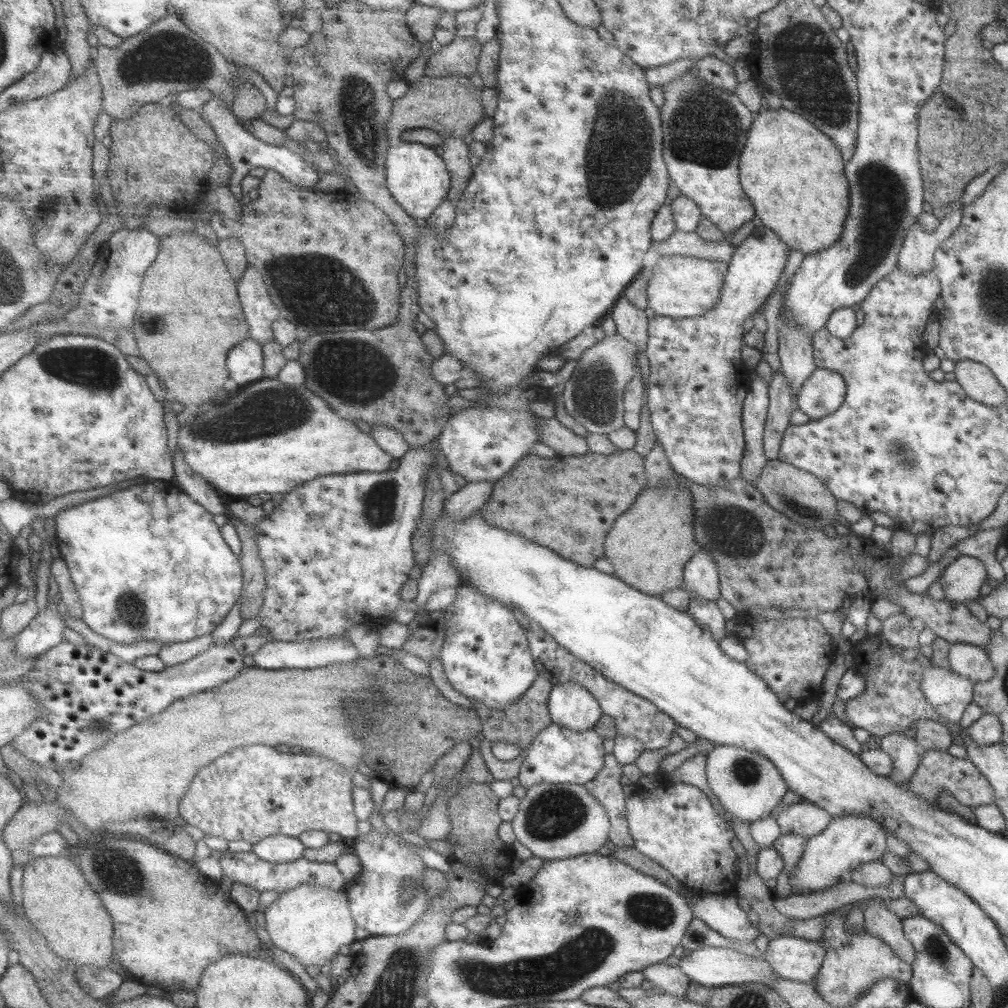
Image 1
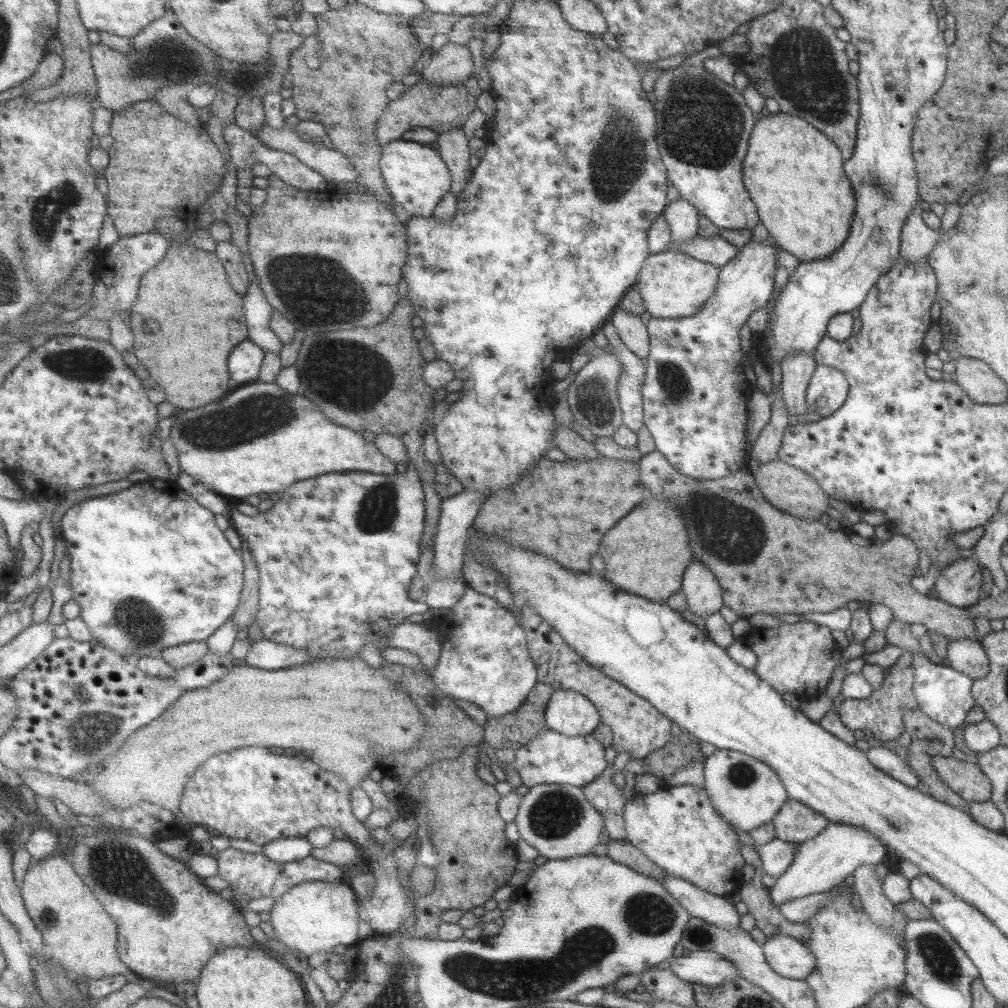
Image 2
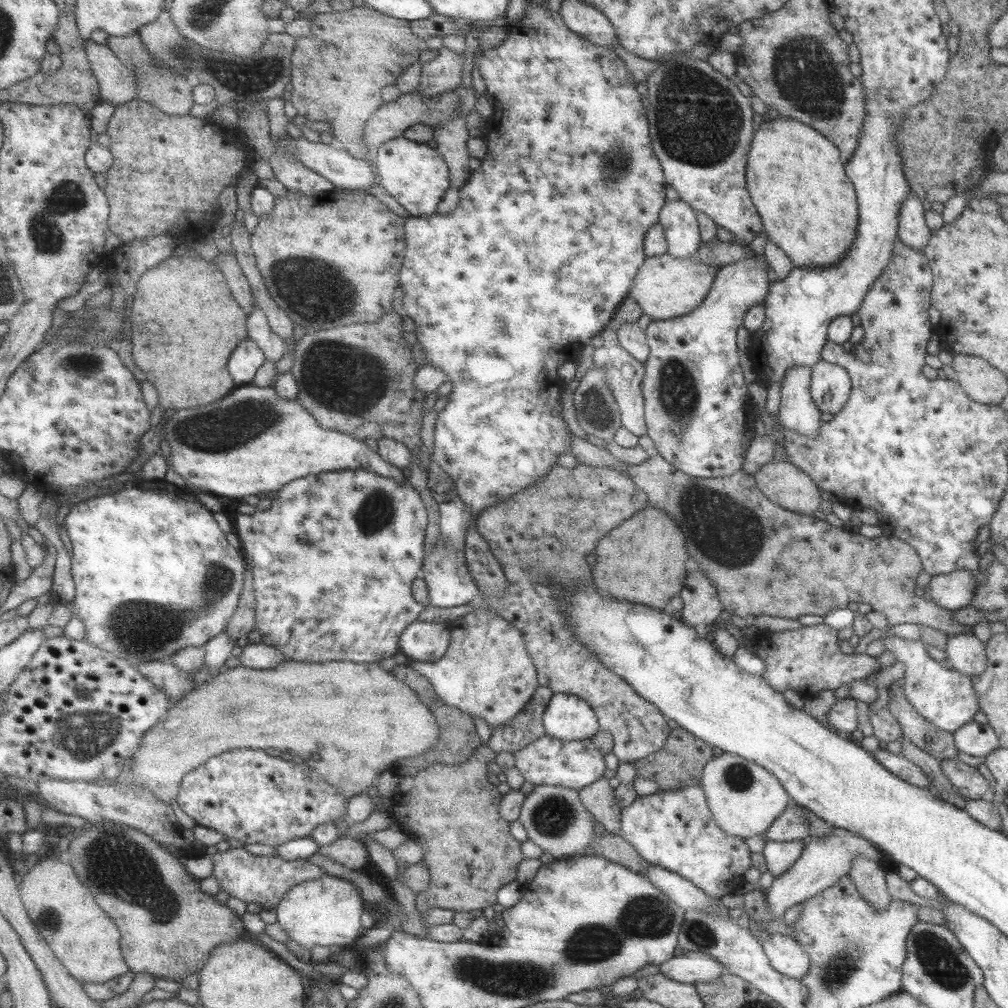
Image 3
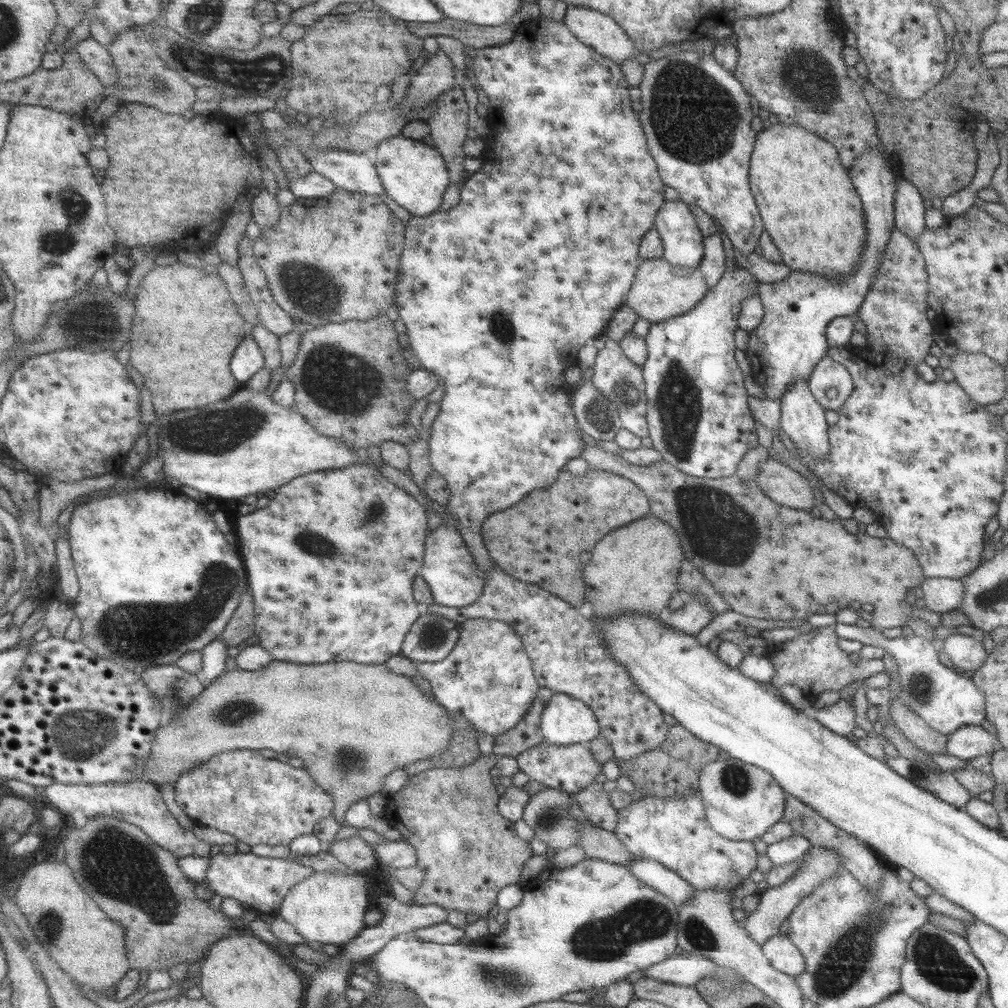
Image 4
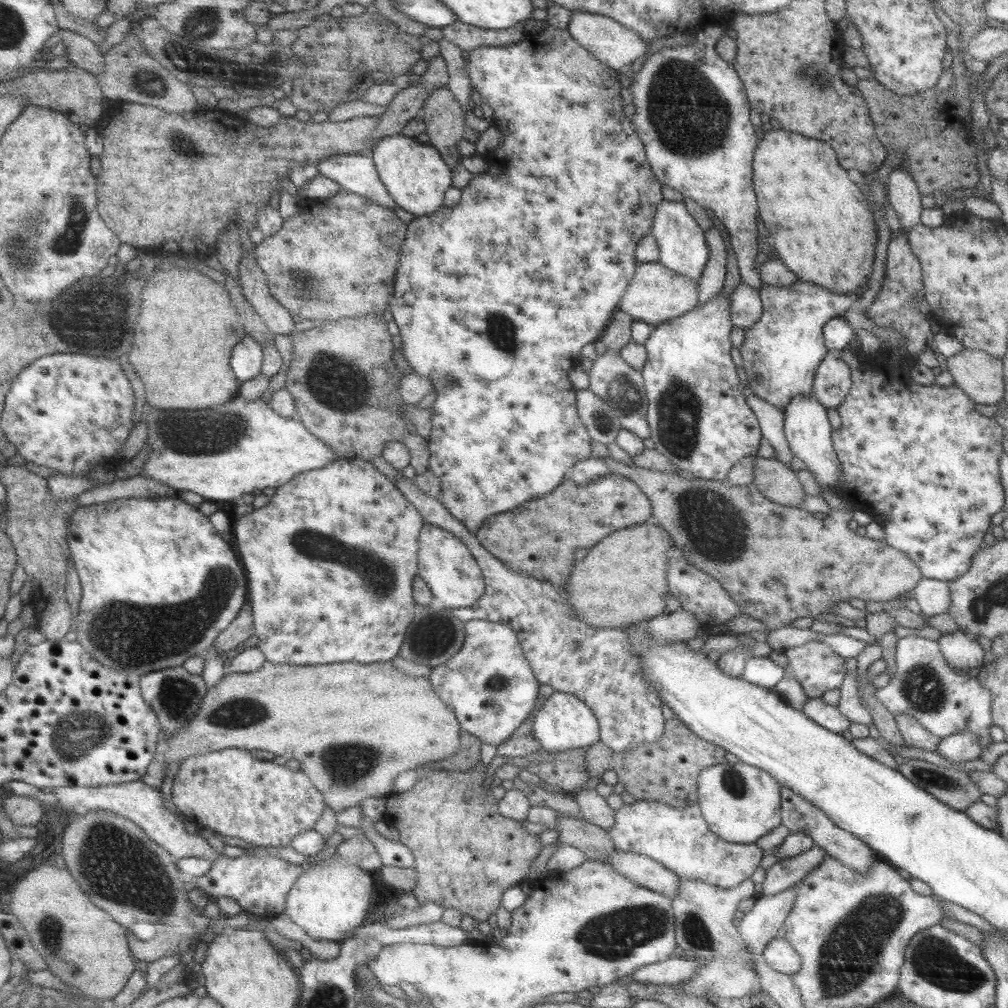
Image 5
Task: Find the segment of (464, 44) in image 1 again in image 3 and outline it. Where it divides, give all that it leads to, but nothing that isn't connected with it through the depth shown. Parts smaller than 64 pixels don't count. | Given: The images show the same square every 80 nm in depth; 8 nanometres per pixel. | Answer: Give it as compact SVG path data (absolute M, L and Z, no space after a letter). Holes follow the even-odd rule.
M441 47L433 60L422 64L420 93L435 96L442 92L455 91L463 84L465 56L451 48Z

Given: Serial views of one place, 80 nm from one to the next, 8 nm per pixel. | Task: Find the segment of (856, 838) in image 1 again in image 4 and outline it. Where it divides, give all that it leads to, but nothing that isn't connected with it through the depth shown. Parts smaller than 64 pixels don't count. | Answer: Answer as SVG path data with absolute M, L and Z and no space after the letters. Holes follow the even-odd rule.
M811 845L806 853L802 856L802 863L797 867L797 870L786 878L781 884L772 886L760 891L760 899L757 908L749 913L749 916L744 919L743 930L753 942L761 946L771 936L778 934L780 924L788 918L790 912L796 907L798 902L801 902L806 896L809 896L813 889L826 878L840 868L840 858L833 849L824 846Z

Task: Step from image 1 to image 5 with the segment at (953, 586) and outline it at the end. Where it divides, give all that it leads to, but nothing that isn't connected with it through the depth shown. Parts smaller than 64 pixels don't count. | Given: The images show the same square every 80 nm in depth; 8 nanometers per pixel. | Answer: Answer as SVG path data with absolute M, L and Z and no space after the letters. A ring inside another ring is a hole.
M921 577L915 589L909 594L917 602L920 614L927 618L945 613L949 608L950 581Z

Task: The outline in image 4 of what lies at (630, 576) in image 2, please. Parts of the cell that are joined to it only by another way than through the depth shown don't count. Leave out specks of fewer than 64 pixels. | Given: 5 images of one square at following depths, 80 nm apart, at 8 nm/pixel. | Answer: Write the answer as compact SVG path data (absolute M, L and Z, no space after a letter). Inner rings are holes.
M648 514L645 518L633 520L625 524L620 529L614 529L605 534L603 538L596 542L594 548L590 550L592 557L589 563L583 564L584 585L585 585L585 607L588 614L599 617L614 617L615 615L633 611L641 614L659 612L667 608L671 593L677 589L677 577L681 561L684 554L673 528L669 528L665 522L655 518L653 514Z

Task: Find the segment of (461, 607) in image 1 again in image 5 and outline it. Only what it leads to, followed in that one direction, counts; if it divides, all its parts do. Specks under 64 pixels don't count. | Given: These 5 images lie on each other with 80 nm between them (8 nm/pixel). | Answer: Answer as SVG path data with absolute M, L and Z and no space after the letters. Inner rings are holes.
M471 620L461 650L428 676L433 688L456 711L463 730L496 748L532 715L542 684L526 657L517 631L500 622Z

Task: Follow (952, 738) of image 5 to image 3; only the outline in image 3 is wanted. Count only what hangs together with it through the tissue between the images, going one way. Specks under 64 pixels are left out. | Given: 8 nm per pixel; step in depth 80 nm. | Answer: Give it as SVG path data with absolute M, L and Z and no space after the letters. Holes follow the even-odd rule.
M971 720L952 733L957 752L969 756L984 757L999 747L995 732L989 724L978 724Z

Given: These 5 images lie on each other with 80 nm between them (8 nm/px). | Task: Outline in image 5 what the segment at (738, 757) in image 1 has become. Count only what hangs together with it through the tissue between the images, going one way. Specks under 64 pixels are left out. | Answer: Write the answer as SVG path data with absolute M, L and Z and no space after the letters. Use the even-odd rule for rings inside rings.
M729 762L701 769L697 777L697 803L709 830L727 842L754 843L772 828L781 825L780 786L764 770L745 764Z

